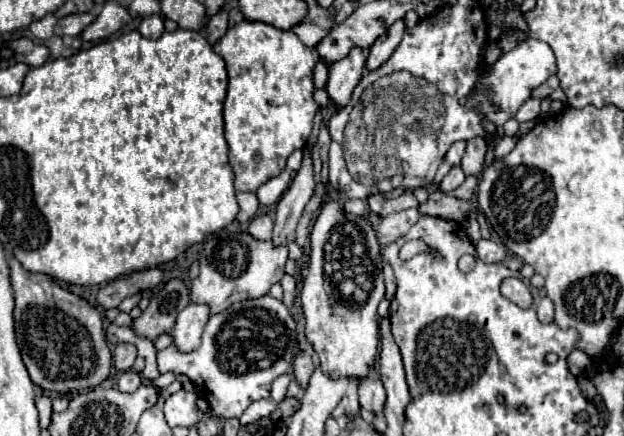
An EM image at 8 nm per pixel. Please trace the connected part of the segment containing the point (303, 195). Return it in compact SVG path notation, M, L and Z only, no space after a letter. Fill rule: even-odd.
M305 148L301 170L293 178L289 190L277 202L275 228L273 228L273 238L271 238L273 246L281 246L287 242L287 238L293 238L299 218L303 214L303 208L313 194L313 186L315 186L315 180L313 180L311 152Z

